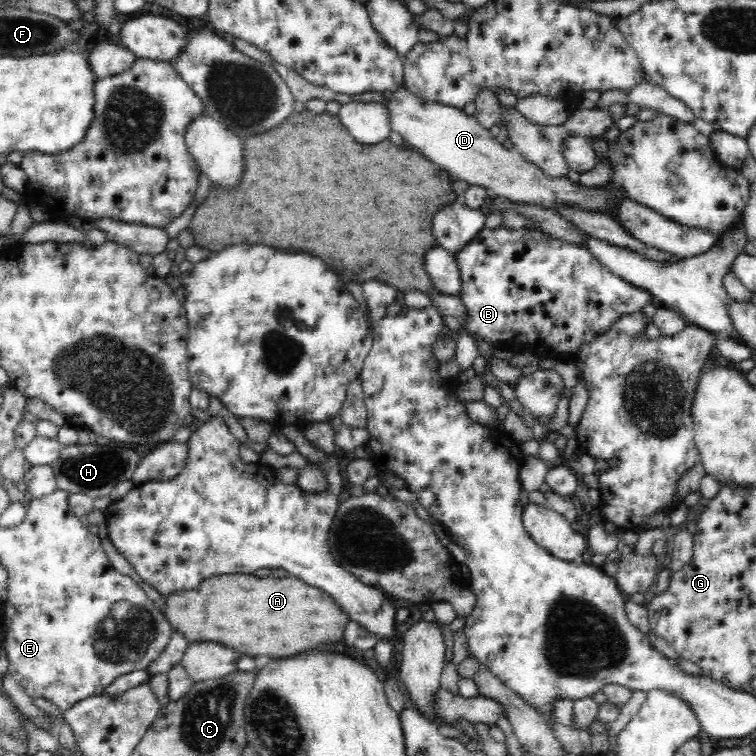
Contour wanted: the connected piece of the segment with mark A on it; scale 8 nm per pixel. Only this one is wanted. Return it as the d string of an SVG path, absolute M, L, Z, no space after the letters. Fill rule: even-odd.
M224 574L206 579L196 589L164 595L164 610L159 607L165 620L170 623L174 634L182 634L189 644L212 640L222 642L222 646L240 652L242 656L272 656L285 659L305 651L324 648L343 638L349 617L336 605L336 602L323 590L306 585L297 577L276 579L272 575L260 578L254 574Z

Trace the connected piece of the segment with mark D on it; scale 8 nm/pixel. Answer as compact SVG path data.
M406 86L391 91L384 100L391 131L403 138L405 146L412 146L426 160L449 173L454 179L466 180L474 186L484 186L491 196L503 197L512 202L531 202L536 206L550 209L552 204L573 204L593 210L606 210L614 204L612 196L585 187L579 182L572 183L567 177L552 178L540 168L527 162L508 145L496 141L486 128L464 111L434 102L426 102Z

